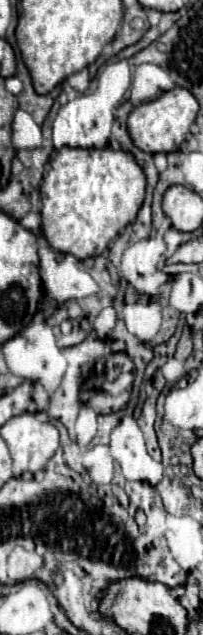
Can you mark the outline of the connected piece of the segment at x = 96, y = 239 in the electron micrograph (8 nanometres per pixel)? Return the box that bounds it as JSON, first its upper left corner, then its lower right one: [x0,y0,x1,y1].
[41,149,145,259]

